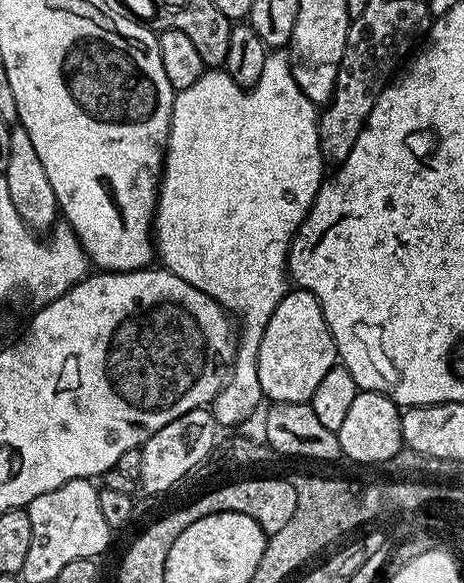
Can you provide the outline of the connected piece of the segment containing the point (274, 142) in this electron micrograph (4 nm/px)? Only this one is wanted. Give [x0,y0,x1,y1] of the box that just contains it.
[152,49,324,341]

